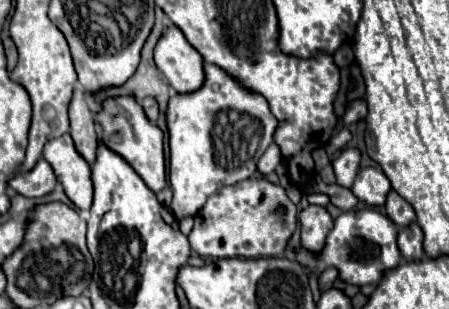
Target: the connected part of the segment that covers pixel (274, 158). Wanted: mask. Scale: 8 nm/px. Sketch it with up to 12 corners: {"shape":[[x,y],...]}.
{"shape":[[276,144],[258,160],[258,172],[270,178],[280,164],[280,150]]}

